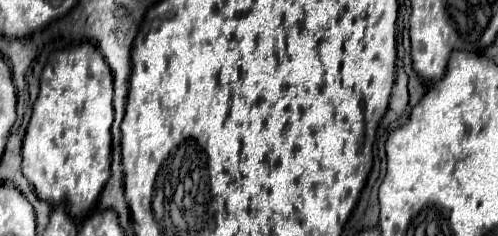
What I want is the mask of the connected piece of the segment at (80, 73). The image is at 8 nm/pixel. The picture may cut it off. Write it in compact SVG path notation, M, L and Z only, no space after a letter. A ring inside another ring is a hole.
M79 43L61 49L49 57L41 73L39 97L33 105L33 115L23 139L23 175L35 187L39 199L59 205L65 203L73 217L85 215L99 197L109 179L111 165L111 123L113 123L113 75L99 47Z

